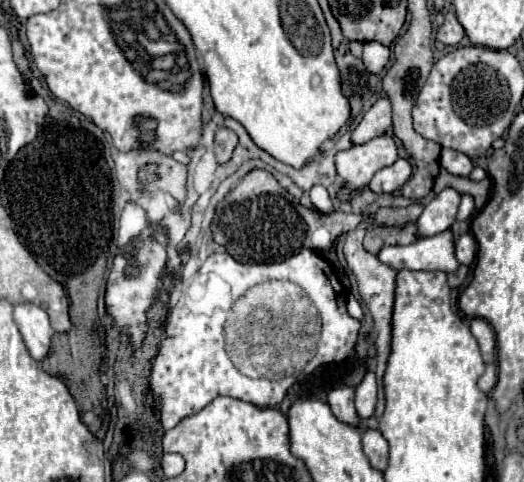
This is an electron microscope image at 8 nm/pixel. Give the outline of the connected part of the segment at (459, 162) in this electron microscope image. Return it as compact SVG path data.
M451 148L441 150L441 166L445 166L455 176L469 176L473 170L471 158L457 150L451 150Z

